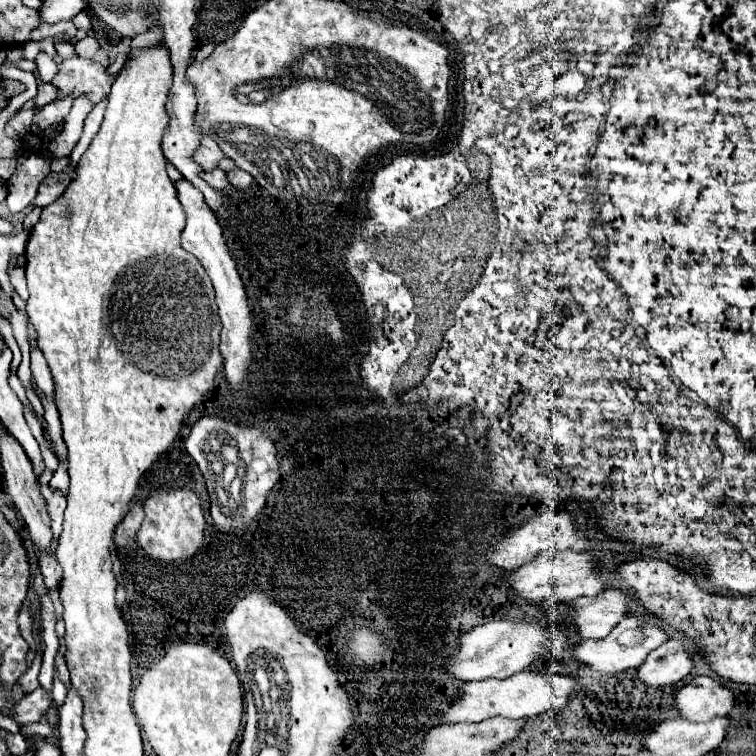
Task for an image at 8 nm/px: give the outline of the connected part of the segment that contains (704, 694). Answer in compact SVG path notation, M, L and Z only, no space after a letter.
M693 677L675 697L675 707L685 719L707 721L715 715L727 715L735 707L735 695L719 679Z

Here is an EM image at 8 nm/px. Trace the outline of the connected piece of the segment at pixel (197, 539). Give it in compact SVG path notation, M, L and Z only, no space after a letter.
M191 489L157 491L143 501L145 519L137 531L137 541L143 551L157 561L185 561L191 559L205 541L205 517L199 497Z

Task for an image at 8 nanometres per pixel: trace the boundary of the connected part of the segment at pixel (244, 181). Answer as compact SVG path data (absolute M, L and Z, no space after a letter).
M237 169L235 173L227 173L227 177L237 189L249 189L253 185L253 177L241 169Z

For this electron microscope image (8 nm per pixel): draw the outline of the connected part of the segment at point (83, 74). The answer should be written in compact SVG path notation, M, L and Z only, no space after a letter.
M71 57L59 65L59 73L53 79L53 85L59 87L59 97L73 93L75 97L87 93L93 103L99 103L105 95L109 95L113 83L113 75L105 73L101 63L93 63L81 57Z

